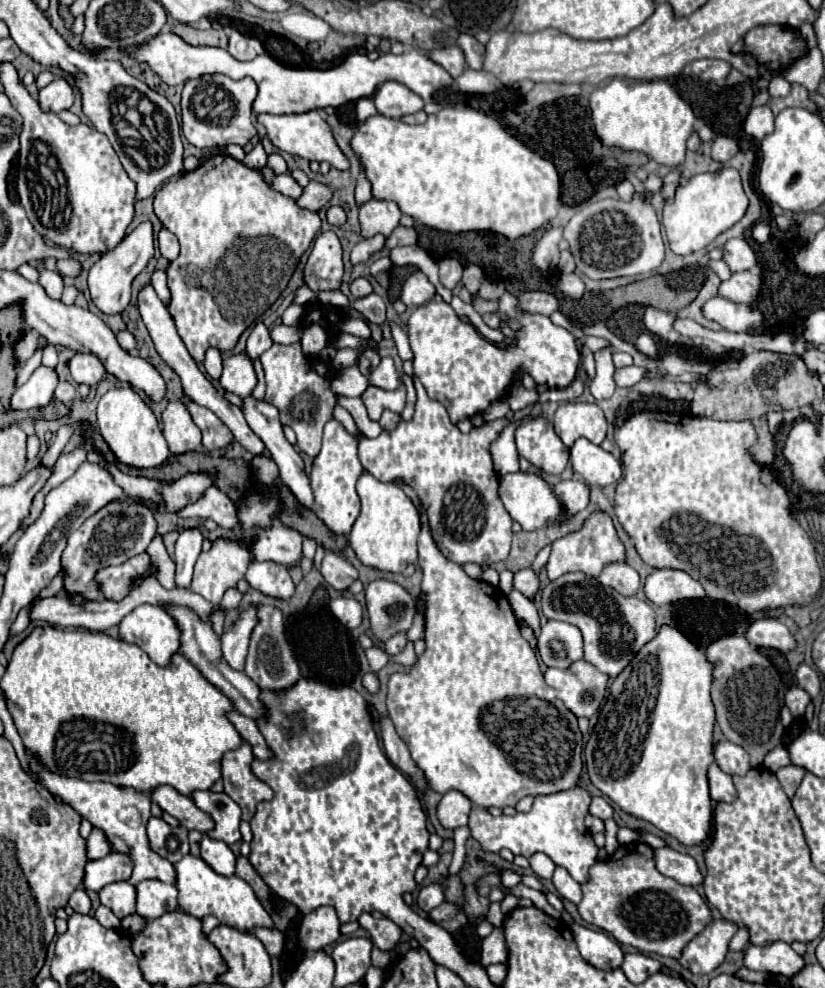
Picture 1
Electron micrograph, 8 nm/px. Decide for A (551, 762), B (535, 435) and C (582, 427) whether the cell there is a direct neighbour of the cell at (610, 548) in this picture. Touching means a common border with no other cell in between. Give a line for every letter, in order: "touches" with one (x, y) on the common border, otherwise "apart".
A: apart
B: apart
C: apart

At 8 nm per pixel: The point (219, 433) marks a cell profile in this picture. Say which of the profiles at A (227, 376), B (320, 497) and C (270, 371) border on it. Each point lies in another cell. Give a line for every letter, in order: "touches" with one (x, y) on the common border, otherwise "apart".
A: apart
B: apart
C: apart

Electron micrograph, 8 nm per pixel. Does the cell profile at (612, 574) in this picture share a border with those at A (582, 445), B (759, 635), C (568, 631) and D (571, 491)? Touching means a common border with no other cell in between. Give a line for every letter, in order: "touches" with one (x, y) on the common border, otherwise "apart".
A: apart
B: apart
C: apart
D: apart

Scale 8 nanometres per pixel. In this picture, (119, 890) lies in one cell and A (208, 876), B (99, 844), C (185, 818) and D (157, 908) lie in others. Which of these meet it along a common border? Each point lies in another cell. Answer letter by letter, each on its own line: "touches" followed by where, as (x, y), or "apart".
A: apart
B: apart
C: apart
D: touches (136, 899)

